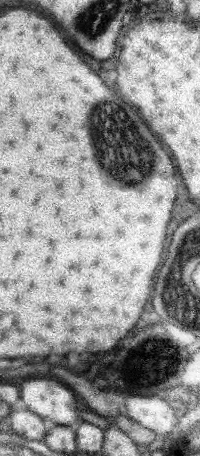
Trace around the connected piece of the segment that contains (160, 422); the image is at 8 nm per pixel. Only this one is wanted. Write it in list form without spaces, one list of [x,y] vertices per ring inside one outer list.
[[[127,396],[127,416],[152,430],[156,435],[166,436],[175,430],[175,410],[155,396]]]

